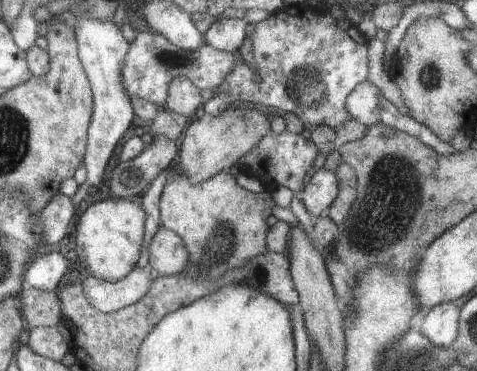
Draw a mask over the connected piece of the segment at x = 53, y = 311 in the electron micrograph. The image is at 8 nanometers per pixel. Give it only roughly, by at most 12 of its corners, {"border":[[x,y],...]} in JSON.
{"border":[[23,290],[23,314],[31,328],[64,321],[57,291]]}

